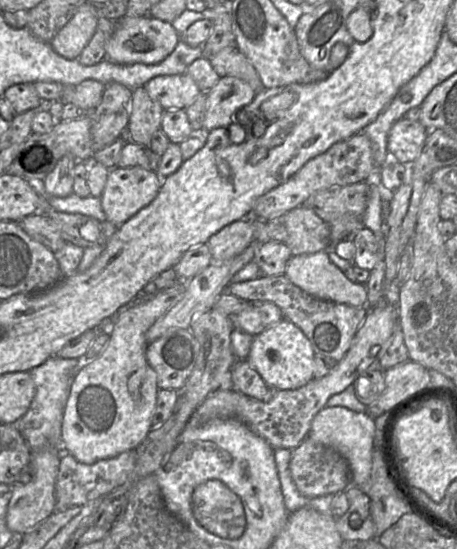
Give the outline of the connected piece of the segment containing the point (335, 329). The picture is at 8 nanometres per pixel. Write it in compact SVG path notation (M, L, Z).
M285 274L261 275L248 281L231 282L226 291L250 302L272 302L280 308L285 319L301 329L316 355L332 358L337 362L349 350L357 330L369 312L367 304L365 307L354 307L309 295L294 285Z

